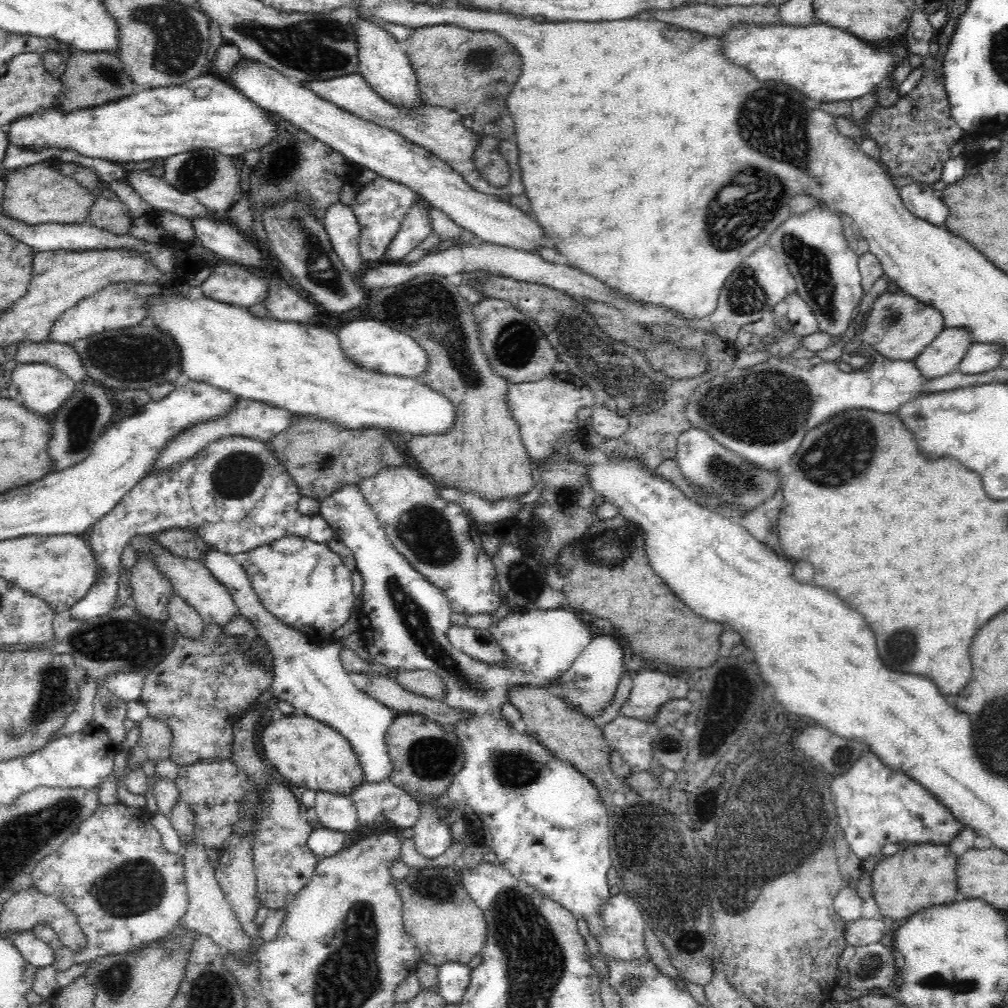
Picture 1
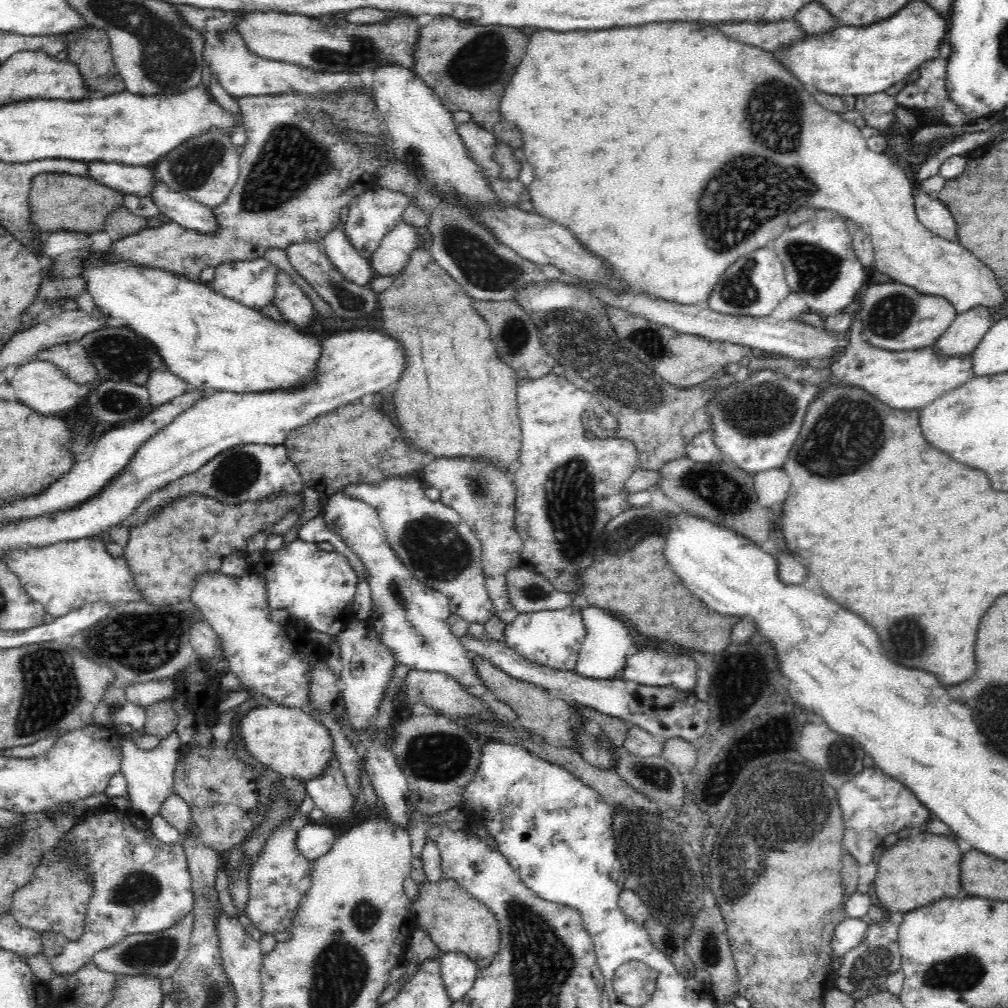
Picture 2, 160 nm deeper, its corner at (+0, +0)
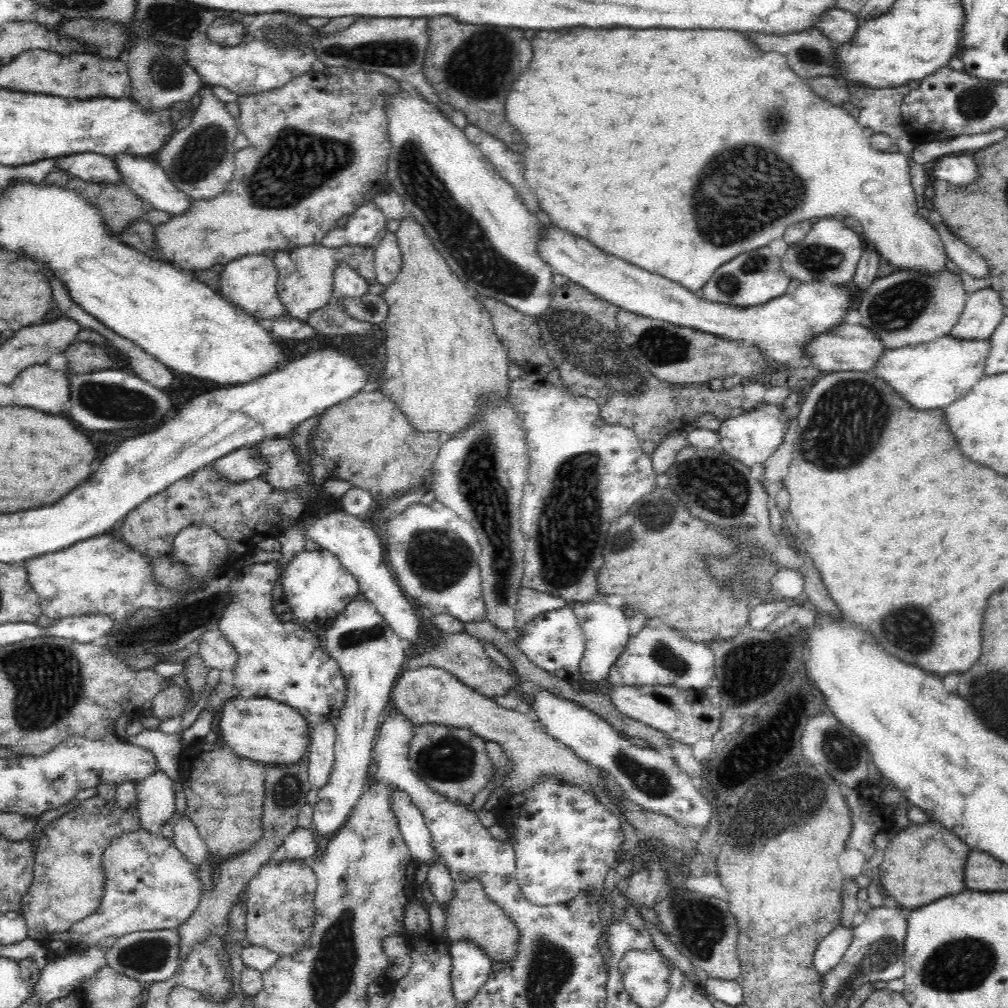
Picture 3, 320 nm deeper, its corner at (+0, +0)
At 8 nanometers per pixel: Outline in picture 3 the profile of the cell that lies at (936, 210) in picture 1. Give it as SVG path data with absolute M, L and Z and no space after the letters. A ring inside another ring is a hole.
M933 212L932 216L934 221L938 221L935 227L936 232L942 239L945 253L952 259L952 262L962 273L967 272L972 278L983 278L988 281L989 270L986 270L986 260L982 260L972 248L968 248L964 242L950 233L950 229L942 223L936 212Z

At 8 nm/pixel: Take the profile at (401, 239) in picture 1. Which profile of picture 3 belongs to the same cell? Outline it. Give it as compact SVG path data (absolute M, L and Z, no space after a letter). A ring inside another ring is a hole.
M388 232L375 248L375 277L378 284L390 286L401 270L402 257L394 233Z

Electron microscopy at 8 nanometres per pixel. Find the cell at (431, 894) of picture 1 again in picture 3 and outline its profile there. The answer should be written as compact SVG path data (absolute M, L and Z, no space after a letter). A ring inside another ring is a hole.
M462 888L455 891L446 914L448 914L446 926L448 926L448 938L450 940L467 938L469 942L477 944L492 960L498 962L510 961L517 955L518 927L502 911L502 908L487 898L483 888Z

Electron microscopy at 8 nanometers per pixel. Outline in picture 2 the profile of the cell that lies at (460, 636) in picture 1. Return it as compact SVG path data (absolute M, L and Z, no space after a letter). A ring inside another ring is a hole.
M484 636L481 639L476 637L462 637L459 639L461 645L465 648L465 651L471 655L481 656L485 658L487 662L491 662L494 666L497 666L499 670L506 672L507 675L513 676L515 679L524 680L534 686L546 689L550 695L558 697L559 699L569 701L570 699L574 703L581 704L582 706L593 708L602 714L608 716L614 716L620 718L628 723L639 726L648 731L652 736L654 734L662 734L667 739L670 737L682 737L691 744L695 744L696 740L705 735L708 728L708 720L710 720L710 708L706 702L698 700L698 697L694 694L693 689L686 689L680 691L674 686L649 686L640 684L639 682L627 681L623 678L617 677L610 680L594 680L589 679L572 671L554 670L548 667L543 667L538 663L531 663L523 656L519 655L514 649L511 649L502 641L492 640L488 636Z

